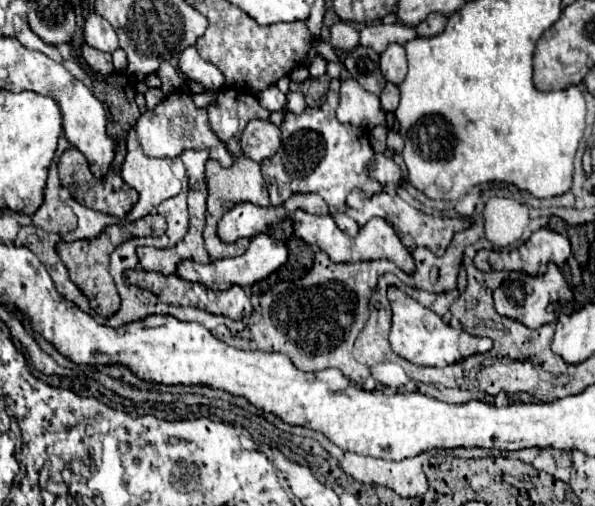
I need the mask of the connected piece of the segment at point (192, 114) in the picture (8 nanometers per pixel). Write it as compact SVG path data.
M186 91L172 93L164 101L160 101L160 105L146 111L136 123L136 133L138 133L138 141L144 149L144 153L148 157L174 159L174 157L180 157L180 153L186 149L206 149L206 151L210 151L210 157L216 159L222 167L232 167L232 163L234 163L234 155L230 153L230 149L210 129L206 109L196 107L192 97Z

